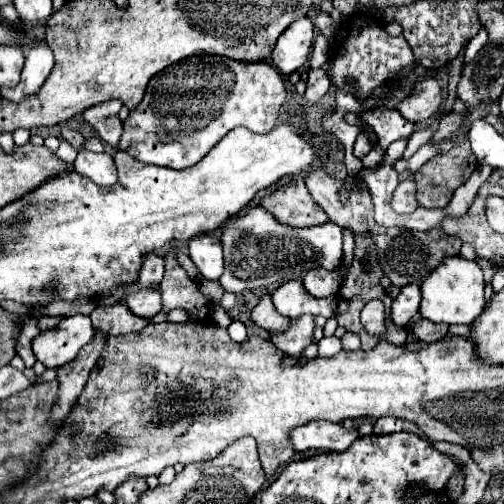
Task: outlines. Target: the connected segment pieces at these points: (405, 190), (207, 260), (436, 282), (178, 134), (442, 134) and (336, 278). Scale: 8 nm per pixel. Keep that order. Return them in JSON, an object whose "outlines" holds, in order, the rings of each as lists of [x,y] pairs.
{"outlines":[[[[404,180],[398,184],[398,188],[394,190],[394,198],[392,198],[392,210],[398,214],[410,214],[418,208],[418,200],[416,200],[416,184],[414,180]]],[[[198,234],[188,244],[188,254],[196,268],[200,270],[202,278],[218,280],[224,270],[224,256],[222,244],[214,234]]],[[[460,256],[444,260],[420,286],[422,290],[422,304],[420,314],[426,320],[436,324],[472,324],[484,310],[484,278],[482,270],[476,262],[464,260]]],[[[190,56],[150,80],[140,108],[124,122],[120,150],[146,164],[184,170],[198,164],[236,126],[270,132],[284,98],[284,80],[272,64]]],[[[452,112],[452,114],[444,116],[444,118],[440,120],[438,130],[436,130],[434,136],[430,138],[430,142],[442,142],[442,140],[448,140],[460,126],[462,126],[462,114]]],[[[324,268],[310,270],[306,272],[302,284],[304,284],[304,290],[314,298],[332,296],[340,288],[340,270],[338,272],[326,272]]]]}

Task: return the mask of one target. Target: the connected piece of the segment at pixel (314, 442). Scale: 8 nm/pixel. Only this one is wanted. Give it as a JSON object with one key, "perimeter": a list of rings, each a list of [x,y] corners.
{"perimeter":[[[310,422],[302,428],[294,430],[294,448],[298,452],[304,450],[322,450],[322,452],[344,452],[356,438],[360,438],[358,430],[344,428],[342,424],[330,422]]]}

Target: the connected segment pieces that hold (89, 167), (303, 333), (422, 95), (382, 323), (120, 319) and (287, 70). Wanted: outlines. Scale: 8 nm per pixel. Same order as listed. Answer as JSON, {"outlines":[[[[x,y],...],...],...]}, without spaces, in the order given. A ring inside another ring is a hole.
{"outlines":[[[[90,150],[78,152],[78,158],[74,160],[74,170],[100,186],[112,186],[118,182],[116,164],[106,152],[102,154],[94,154]]],[[[300,316],[292,320],[292,326],[286,334],[270,334],[270,340],[282,350],[286,356],[302,356],[304,348],[314,342],[314,318],[312,316]]],[[[434,78],[418,82],[412,94],[400,102],[400,114],[410,122],[426,122],[442,104],[442,90]]],[[[370,300],[364,310],[362,310],[362,326],[366,328],[366,332],[370,332],[372,336],[384,334],[386,330],[386,314],[384,314],[384,304],[382,300]]],[[[124,304],[114,306],[98,306],[90,314],[94,329],[101,330],[109,336],[130,333],[130,330],[142,330],[148,320],[142,320],[140,316],[134,316]]],[[[310,18],[296,20],[280,38],[272,52],[272,64],[282,76],[290,76],[300,70],[312,52],[314,42],[314,24]]]]}

